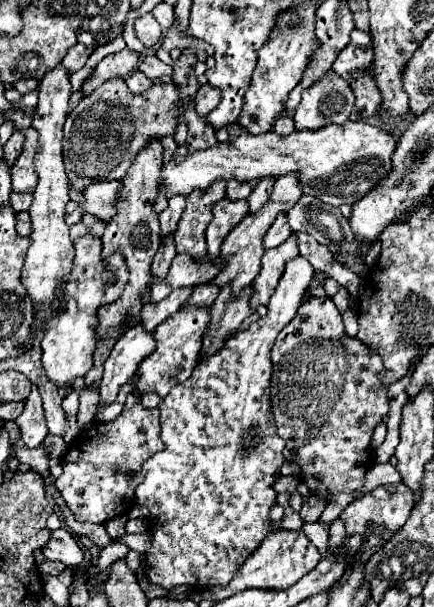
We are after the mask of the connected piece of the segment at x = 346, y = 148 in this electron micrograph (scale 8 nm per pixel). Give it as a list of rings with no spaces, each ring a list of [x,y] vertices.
[[[345,121],[343,125],[325,125],[317,131],[295,131],[291,135],[277,135],[273,131],[261,135],[241,133],[231,145],[219,143],[197,153],[187,153],[185,145],[177,147],[175,155],[183,159],[177,163],[173,155],[171,163],[161,169],[159,181],[165,183],[167,197],[173,197],[177,193],[187,195],[193,189],[205,189],[219,177],[259,181],[267,175],[281,177],[295,171],[299,173],[303,193],[319,197],[327,205],[341,207],[357,203],[391,173],[395,145],[397,141],[389,131],[363,121]]]

